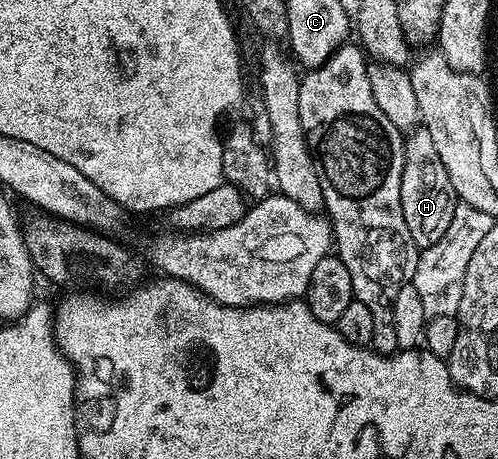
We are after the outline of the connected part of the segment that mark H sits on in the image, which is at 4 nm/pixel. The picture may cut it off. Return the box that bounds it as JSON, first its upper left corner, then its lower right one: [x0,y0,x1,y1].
[401,126,459,250]

